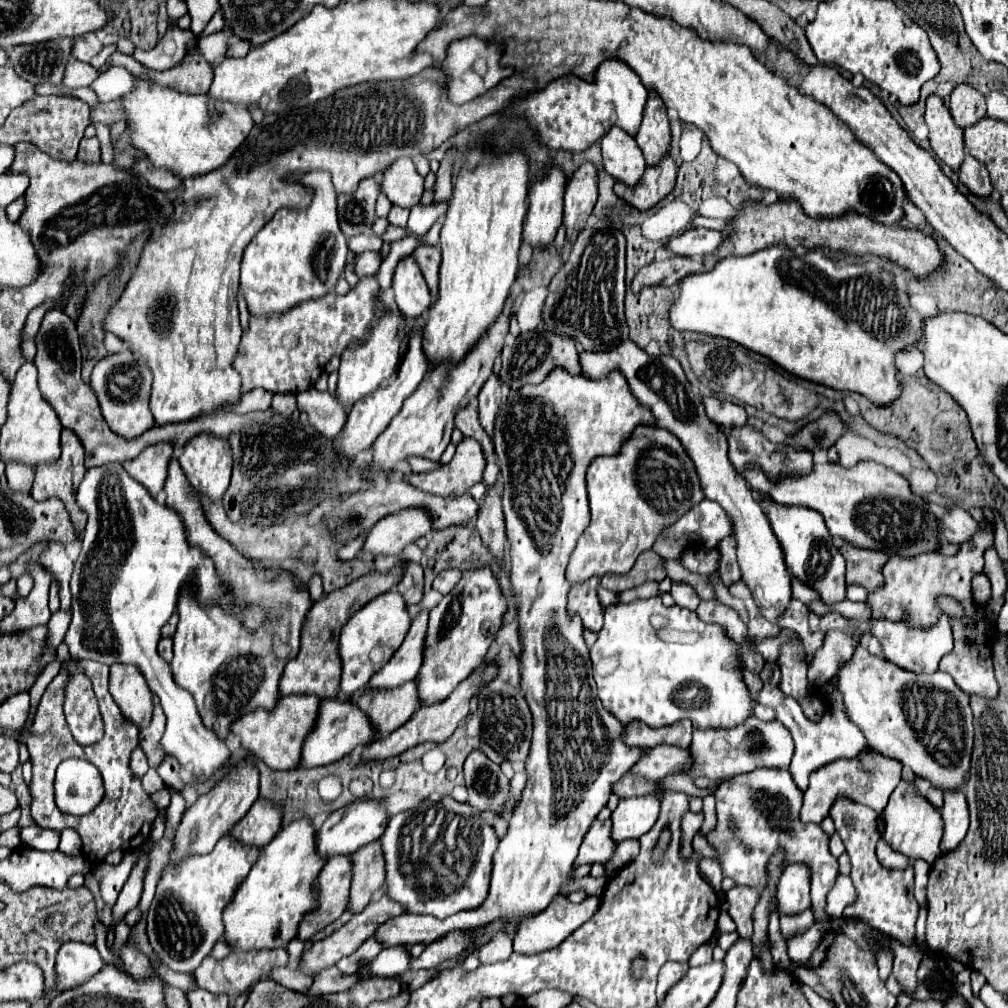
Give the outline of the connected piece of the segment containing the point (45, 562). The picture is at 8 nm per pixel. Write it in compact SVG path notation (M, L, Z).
M50 542L40 556L40 564L60 580L60 610L70 610L70 602L72 602L70 578L72 578L74 561L68 557L65 545L59 542Z

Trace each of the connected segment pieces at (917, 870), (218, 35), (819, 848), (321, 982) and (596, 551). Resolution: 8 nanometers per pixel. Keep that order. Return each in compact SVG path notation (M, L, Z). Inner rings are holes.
M917 859L912 860L912 868L914 868L914 897L921 907L926 907L926 887L930 865L922 859Z
M224 28L220 32L214 32L210 36L200 36L198 38L198 44L196 44L196 50L198 54L210 62L210 64L216 64L218 60L224 58L226 50L228 50L228 40L234 36L232 28Z
M758 768L756 772L746 772L740 776L732 776L720 782L716 790L716 826L708 832L708 844L716 850L716 860L724 876L730 876L737 885L750 886L760 892L768 882L768 860L782 852L784 862L788 864L804 864L810 870L810 890L812 890L812 908L822 910L826 904L826 896L838 876L838 862L828 850L830 836L818 824L804 824L800 820L804 792L796 788L788 770L772 770Z
M332 966L332 968L326 968L326 970L320 970L318 974L314 974L314 984L312 988L306 992L306 994L328 994L328 992L348 992L354 984L358 984L362 978L358 972L354 974L338 974L338 968Z
M656 426L636 428L616 456L596 456L588 466L586 484L592 520L570 556L566 570L570 584L580 584L590 576L604 576L608 572L626 574L634 560L652 548L664 526L676 522L690 506L704 498L694 464L680 440Z

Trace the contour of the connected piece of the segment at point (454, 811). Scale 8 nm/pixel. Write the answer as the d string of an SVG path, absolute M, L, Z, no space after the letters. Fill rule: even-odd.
M444 796L438 802L432 802L430 798L422 800L418 808L400 812L396 816L390 816L384 834L380 836L384 860L386 860L386 896L390 900L396 900L406 908L410 914L430 914L434 918L446 918L450 914L456 914L460 910L472 910L478 908L486 896L488 896L488 880L492 874L492 854L498 848L498 838L494 834L494 828L476 812L470 804L460 804L452 796ZM442 828L450 828L448 842L450 846L446 848L444 838L440 836ZM444 852L446 858L450 858L450 866L444 864Z

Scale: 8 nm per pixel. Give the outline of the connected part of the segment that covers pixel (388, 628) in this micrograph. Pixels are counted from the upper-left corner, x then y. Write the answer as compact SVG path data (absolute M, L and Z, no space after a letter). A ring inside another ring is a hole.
M388 590L382 596L376 596L348 618L344 630L340 632L340 648L338 648L342 662L340 690L346 696L360 692L370 680L372 672L376 672L382 664L386 664L386 660L402 644L411 622L412 619L406 614L406 600L396 590Z

